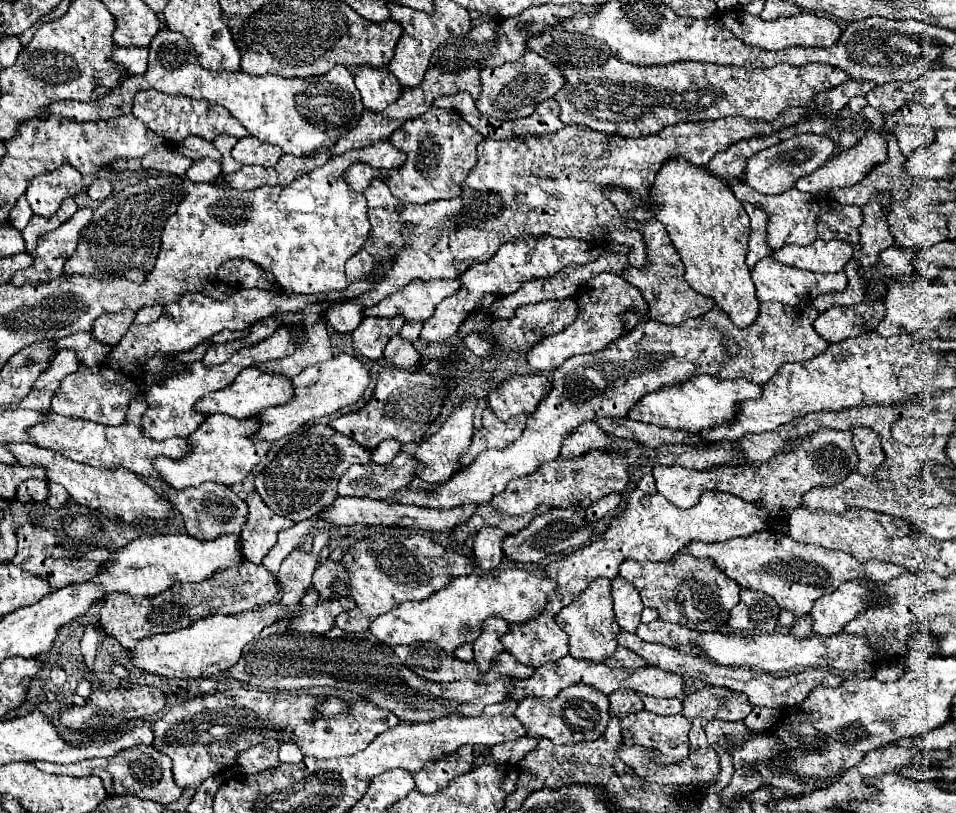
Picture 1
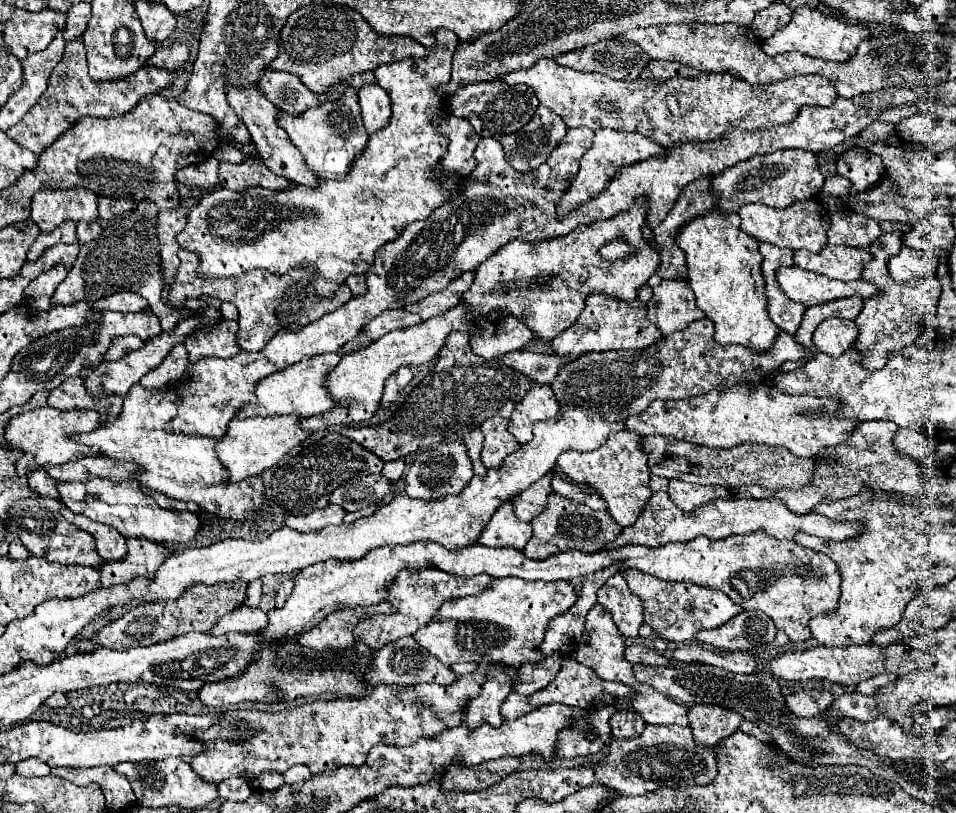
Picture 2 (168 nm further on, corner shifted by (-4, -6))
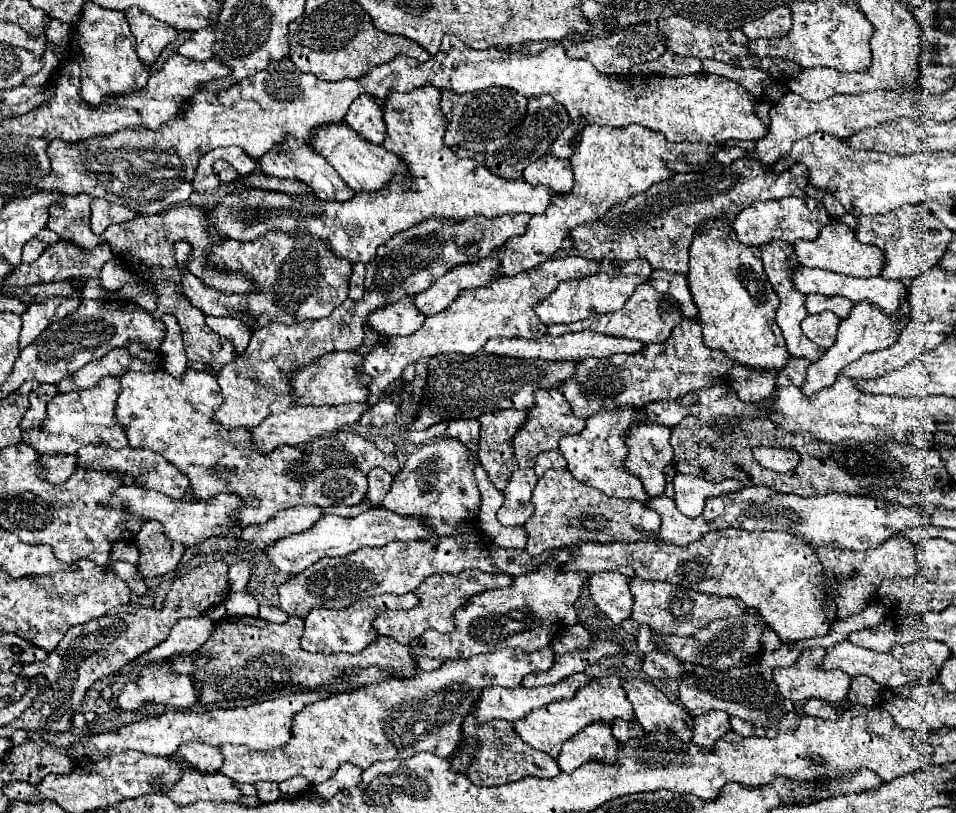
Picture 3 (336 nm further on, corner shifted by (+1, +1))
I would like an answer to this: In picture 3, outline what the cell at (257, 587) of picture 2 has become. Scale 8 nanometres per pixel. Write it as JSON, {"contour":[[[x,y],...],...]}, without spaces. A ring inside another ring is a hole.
{"contour":[[[237,591],[231,593],[229,599],[225,601],[225,609],[229,615],[239,615],[239,617],[257,617],[259,603],[249,591]]]}

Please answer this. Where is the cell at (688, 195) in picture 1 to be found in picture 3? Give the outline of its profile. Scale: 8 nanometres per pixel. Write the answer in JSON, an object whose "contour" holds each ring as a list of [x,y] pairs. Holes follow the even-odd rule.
{"contour":[[[709,219],[697,229],[689,247],[689,291],[699,309],[703,341],[725,351],[733,361],[753,369],[783,369],[789,351],[775,321],[777,295],[761,265],[761,249],[739,243],[729,219]]]}

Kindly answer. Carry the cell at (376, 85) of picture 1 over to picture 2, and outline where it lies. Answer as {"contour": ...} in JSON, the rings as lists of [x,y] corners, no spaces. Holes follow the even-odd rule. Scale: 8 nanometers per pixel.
{"contour":[[[378,84],[364,86],[358,90],[358,104],[362,114],[362,124],[368,134],[378,132],[388,126],[390,120],[390,96]]]}

